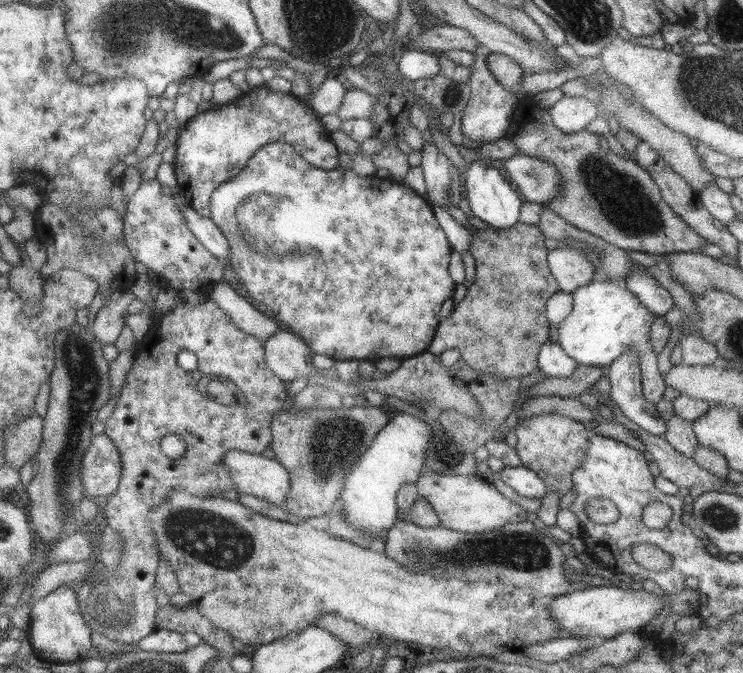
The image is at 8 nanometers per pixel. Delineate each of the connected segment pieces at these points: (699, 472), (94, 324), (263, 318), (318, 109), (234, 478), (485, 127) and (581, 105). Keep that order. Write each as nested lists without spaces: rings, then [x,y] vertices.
[[[587,386],[587,389],[585,390],[587,393],[591,393],[595,396],[598,400],[598,404],[602,403],[605,406],[610,405],[611,406],[611,412],[613,414],[613,418],[617,423],[621,423],[627,427],[627,429],[633,431],[637,437],[639,437],[639,441],[641,443],[645,443],[645,450],[651,454],[653,458],[653,462],[657,464],[660,475],[669,480],[669,482],[673,482],[673,484],[677,485],[678,487],[683,488],[691,488],[691,486],[700,486],[703,490],[703,492],[724,492],[723,491],[723,484],[726,483],[727,479],[725,477],[719,477],[715,476],[713,473],[709,473],[707,469],[703,469],[699,467],[697,463],[692,458],[689,458],[688,456],[683,456],[683,453],[680,453],[677,451],[677,449],[674,449],[665,439],[664,435],[654,435],[647,430],[643,430],[641,426],[637,426],[637,424],[633,424],[633,421],[629,420],[627,416],[621,410],[619,410],[619,406],[615,404],[615,402],[612,400],[609,400],[607,402],[607,399],[609,397],[609,394],[605,393],[599,393],[596,390],[593,389],[592,386]]]
[[[113,291],[109,295],[109,303],[95,312],[95,318],[91,322],[91,328],[93,335],[95,335],[93,339],[99,341],[101,346],[116,343],[121,329],[126,325],[123,316],[127,313],[127,304],[133,299],[134,296],[131,291]]]
[[[226,282],[216,283],[207,293],[236,328],[255,337],[261,344],[281,328],[275,318],[247,297],[237,294]]]
[[[324,76],[322,82],[316,83],[317,88],[309,98],[311,111],[322,117],[327,114],[335,115],[344,98],[347,87],[335,78]]]
[[[231,449],[223,453],[221,462],[227,466],[227,474],[237,493],[243,492],[279,506],[285,501],[289,478],[275,459]]]
[[[475,54],[473,65],[470,67],[470,98],[463,108],[461,118],[461,135],[479,143],[493,142],[507,134],[511,125],[512,112],[516,110],[518,101],[516,96],[504,90],[501,84],[491,75],[488,70],[486,56]]]
[[[563,96],[548,108],[548,114],[554,128],[565,133],[585,129],[585,126],[597,117],[598,108],[582,97]]]

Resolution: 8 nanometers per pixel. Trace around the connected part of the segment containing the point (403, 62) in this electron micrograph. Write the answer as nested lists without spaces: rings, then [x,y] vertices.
[[[403,46],[401,50],[405,52],[397,52],[391,58],[395,59],[399,74],[405,77],[406,83],[430,78],[439,73],[439,62],[436,56],[406,46]]]

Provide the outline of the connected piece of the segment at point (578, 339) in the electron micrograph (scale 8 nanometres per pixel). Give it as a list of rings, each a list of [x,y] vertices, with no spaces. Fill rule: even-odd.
[[[612,280],[589,282],[571,293],[573,308],[558,327],[557,343],[567,356],[578,365],[608,367],[613,360],[633,350],[639,358],[640,381],[643,397],[656,406],[662,398],[664,384],[657,371],[657,353],[649,345],[650,327],[654,312],[641,305],[641,301],[620,283]]]

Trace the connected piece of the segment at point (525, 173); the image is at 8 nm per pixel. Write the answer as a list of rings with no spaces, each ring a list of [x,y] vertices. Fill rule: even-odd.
[[[521,153],[501,160],[511,184],[524,201],[543,205],[561,191],[560,175],[555,165]]]

